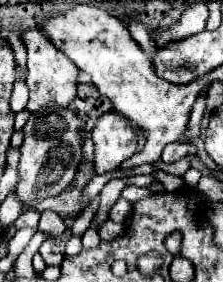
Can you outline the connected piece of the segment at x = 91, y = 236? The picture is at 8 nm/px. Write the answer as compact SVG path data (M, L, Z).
M91 222L89 228L82 237L82 245L85 249L94 249L100 244L101 239L97 235L95 225Z

